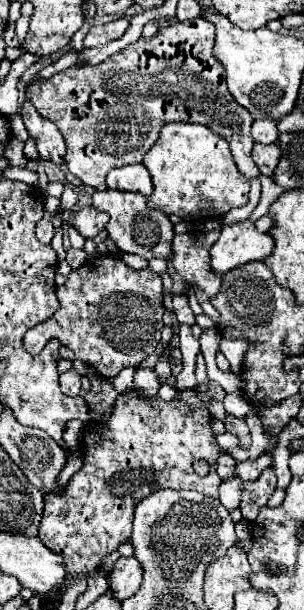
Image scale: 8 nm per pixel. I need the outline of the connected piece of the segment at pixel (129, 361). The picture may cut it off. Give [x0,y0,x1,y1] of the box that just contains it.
[24,254,164,378]

